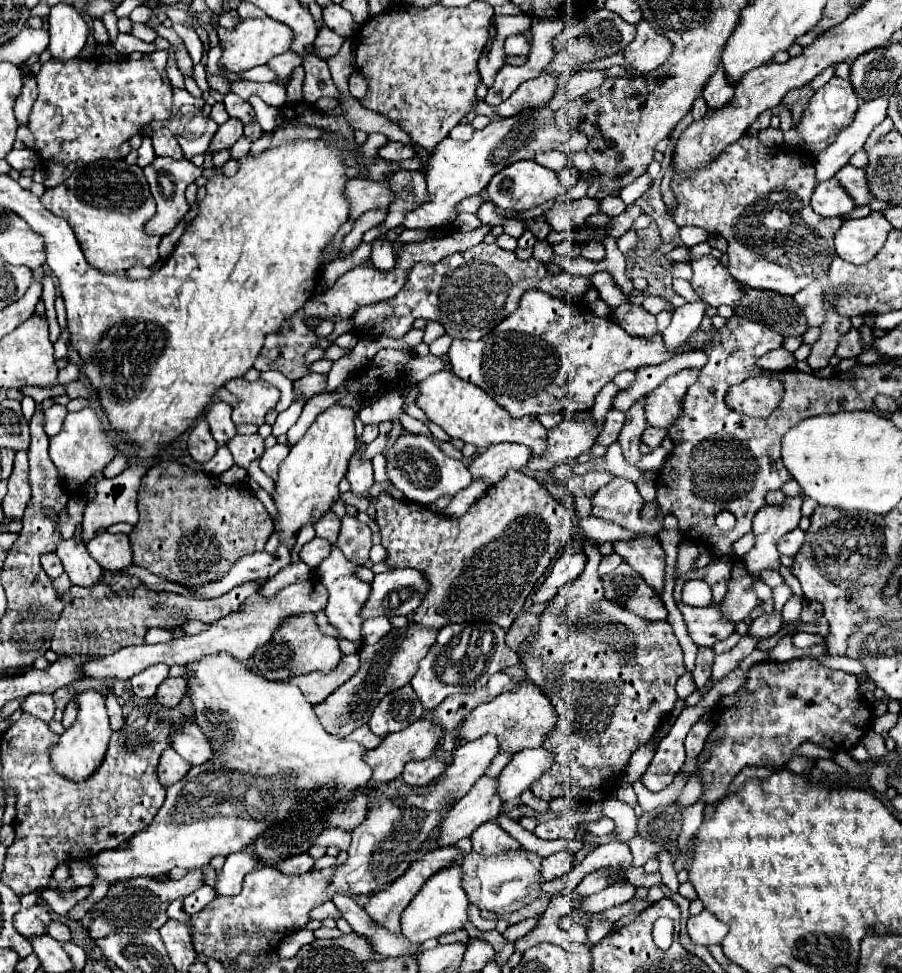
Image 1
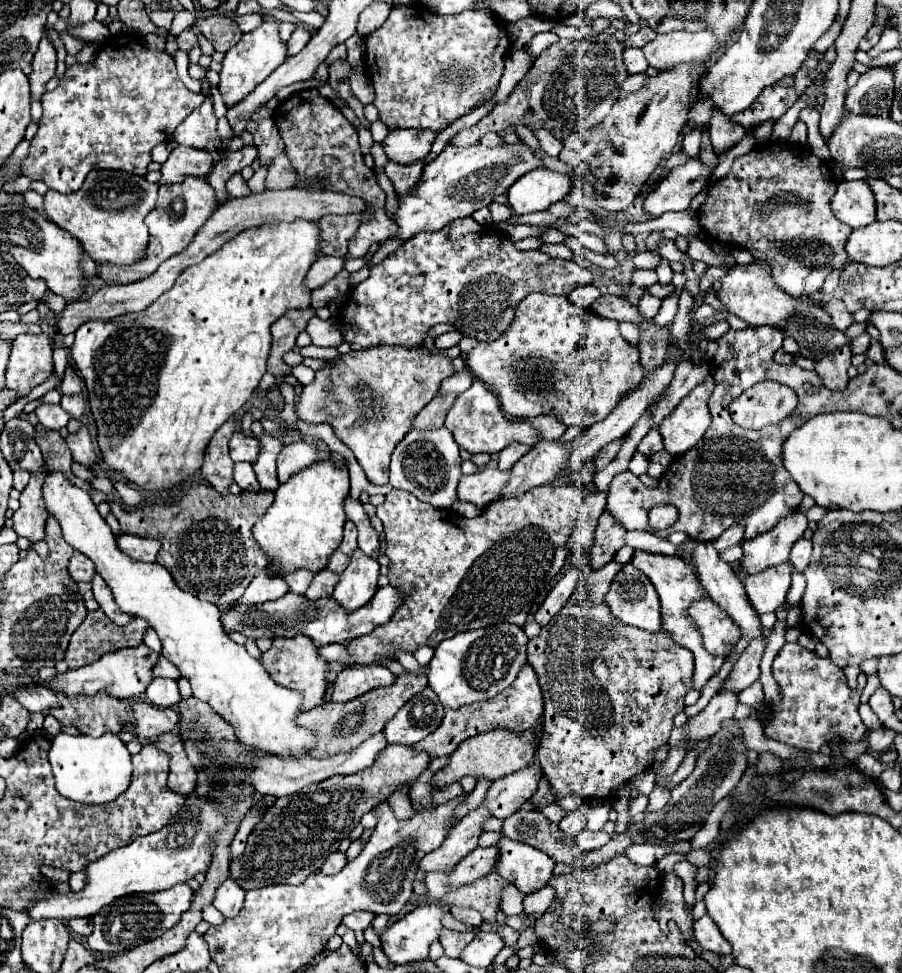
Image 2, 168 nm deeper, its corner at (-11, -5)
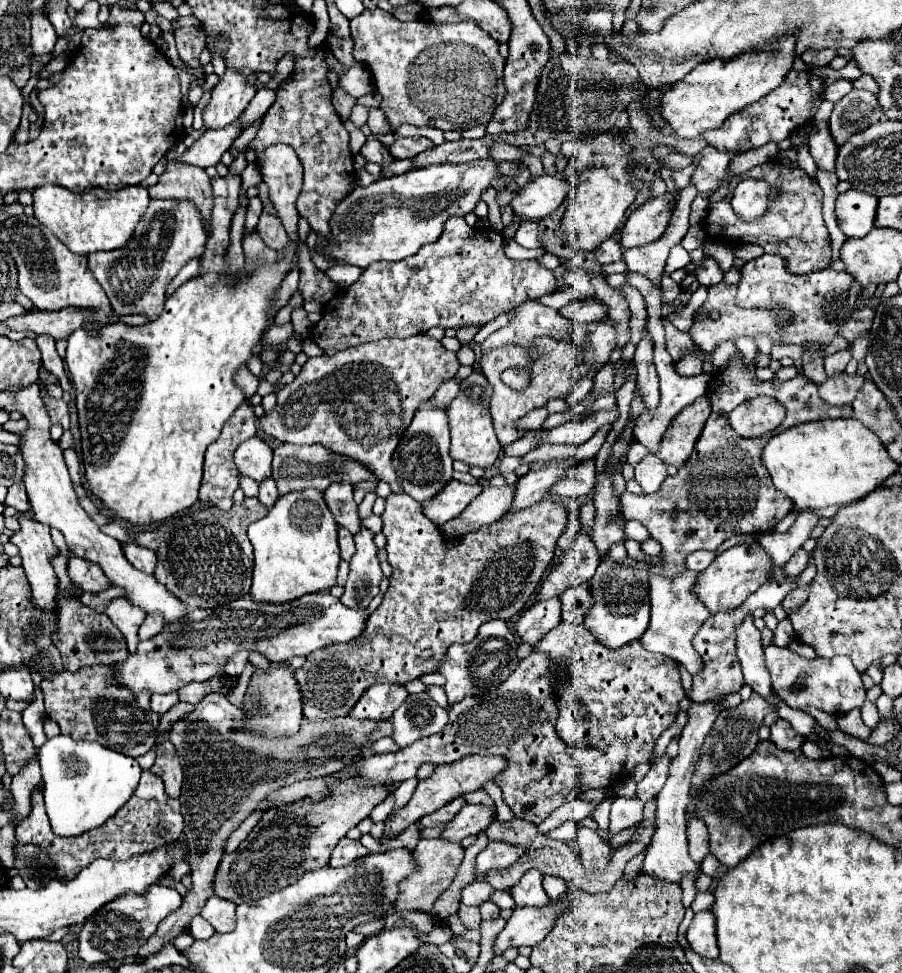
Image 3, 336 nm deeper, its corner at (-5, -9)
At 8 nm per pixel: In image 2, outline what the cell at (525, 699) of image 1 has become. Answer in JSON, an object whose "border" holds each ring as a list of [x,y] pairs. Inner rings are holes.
{"border":[[[497,728],[493,732],[485,732],[479,734],[477,738],[469,738],[465,740],[451,756],[449,756],[449,764],[439,770],[437,774],[433,774],[433,788],[443,788],[449,786],[453,782],[459,782],[463,776],[473,776],[473,778],[485,778],[485,780],[499,780],[505,778],[521,768],[527,768],[533,758],[535,758],[535,738],[539,734],[539,728],[529,730],[525,734],[515,734],[511,730],[505,728]]]}

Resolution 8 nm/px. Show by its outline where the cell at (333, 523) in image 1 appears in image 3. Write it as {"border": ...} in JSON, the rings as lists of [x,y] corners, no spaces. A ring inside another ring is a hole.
{"border":[[[339,528],[339,548],[341,548],[341,558],[349,562],[355,554],[355,544],[353,544],[353,534],[349,534],[343,528]]]}

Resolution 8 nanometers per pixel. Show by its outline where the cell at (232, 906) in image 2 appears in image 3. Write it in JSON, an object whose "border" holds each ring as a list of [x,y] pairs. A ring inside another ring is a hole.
{"border":[[[211,896],[201,910],[201,916],[217,930],[217,932],[231,932],[235,928],[235,904],[227,902],[225,898]]]}

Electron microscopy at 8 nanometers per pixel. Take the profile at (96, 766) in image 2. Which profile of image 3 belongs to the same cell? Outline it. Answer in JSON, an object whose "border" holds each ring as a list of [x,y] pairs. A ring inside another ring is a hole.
{"border":[[[63,734],[49,738],[37,756],[43,770],[45,808],[57,836],[77,836],[101,826],[131,798],[141,776],[137,760],[107,750],[99,742],[79,742]]]}

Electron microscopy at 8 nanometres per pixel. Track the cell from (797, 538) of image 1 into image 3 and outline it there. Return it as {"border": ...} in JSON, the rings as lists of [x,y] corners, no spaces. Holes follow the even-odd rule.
{"border":[[[799,548],[799,550],[791,556],[791,560],[785,564],[783,570],[785,570],[789,576],[799,576],[799,574],[805,570],[807,562],[809,562],[809,552],[805,552],[803,548]]]}

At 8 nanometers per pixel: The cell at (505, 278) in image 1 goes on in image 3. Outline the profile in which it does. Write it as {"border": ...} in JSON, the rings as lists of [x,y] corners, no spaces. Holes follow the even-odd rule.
{"border":[[[449,218],[445,222],[445,230],[443,234],[439,236],[437,242],[433,244],[427,244],[427,246],[421,246],[421,250],[417,254],[413,254],[411,258],[405,258],[405,260],[399,260],[399,262],[375,262],[371,266],[367,266],[363,270],[363,274],[359,276],[357,282],[353,282],[349,288],[341,290],[335,294],[335,298],[331,298],[325,308],[323,308],[323,318],[321,322],[313,328],[311,332],[311,338],[323,348],[325,354],[335,354],[339,350],[345,350],[345,348],[351,348],[351,346],[359,346],[359,344],[365,344],[365,342],[373,342],[373,340],[381,340],[381,338],[409,338],[409,336],[415,336],[415,334],[423,334],[427,332],[429,328],[433,326],[441,326],[441,328],[465,328],[465,326],[485,326],[487,322],[495,320],[499,314],[503,312],[509,312],[511,306],[517,306],[529,298],[541,298],[541,296],[547,296],[547,294],[553,294],[557,290],[557,280],[553,276],[551,270],[547,270],[545,266],[541,266],[537,260],[511,260],[505,256],[503,252],[503,236],[501,232],[489,228],[489,230],[481,230],[481,228],[471,228],[463,218]]]}

